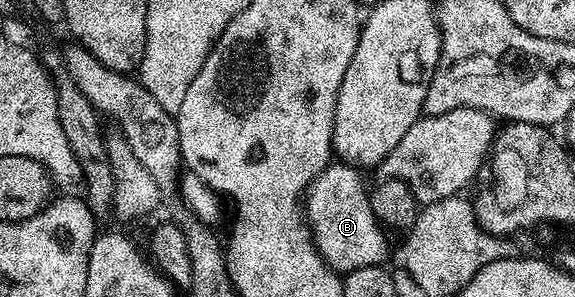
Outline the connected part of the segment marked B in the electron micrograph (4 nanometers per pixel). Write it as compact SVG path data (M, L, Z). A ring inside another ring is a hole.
M342 162L332 163L307 188L307 212L318 255L330 270L346 274L359 267L380 265L387 254L384 227L374 216L367 190L361 188L360 171Z

